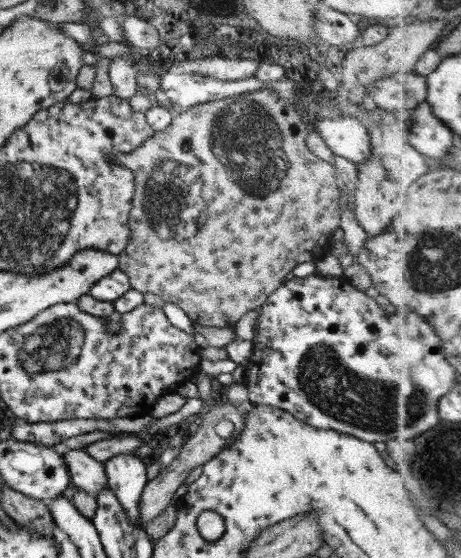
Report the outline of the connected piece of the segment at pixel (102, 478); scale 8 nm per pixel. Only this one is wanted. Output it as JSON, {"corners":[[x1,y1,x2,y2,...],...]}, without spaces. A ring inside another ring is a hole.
{"corners":[[65,447,57,449,61,451,68,466,72,491,84,490,96,497,104,488,109,487,103,462,96,461,83,449,67,449]]}

